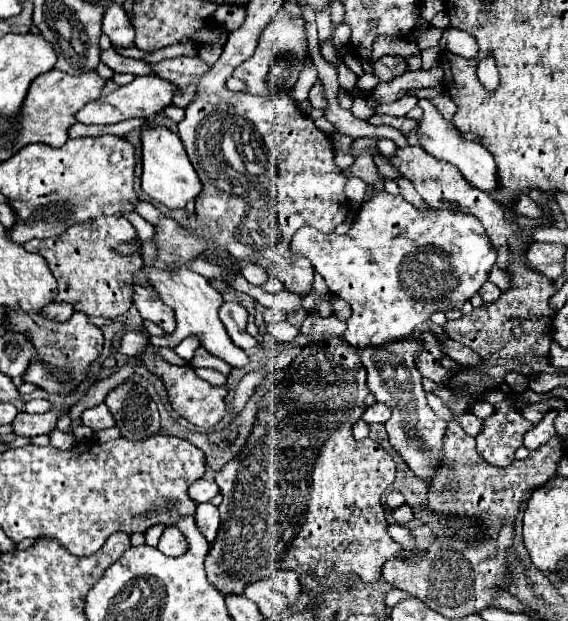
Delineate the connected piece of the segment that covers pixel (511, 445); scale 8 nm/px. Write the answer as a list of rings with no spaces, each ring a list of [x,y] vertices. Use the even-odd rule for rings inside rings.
[[[506,395],[504,401],[494,405],[496,411],[484,421],[484,429],[476,437],[476,447],[482,459],[490,465],[506,467],[514,461],[522,437],[534,425],[514,409],[514,397]]]

